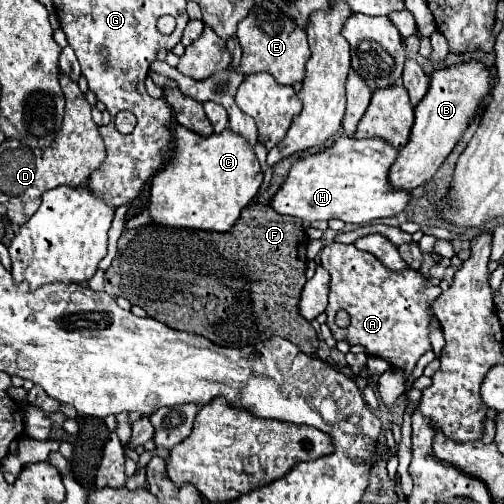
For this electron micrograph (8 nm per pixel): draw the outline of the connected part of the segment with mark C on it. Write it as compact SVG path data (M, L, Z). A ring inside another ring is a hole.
M175 125L173 131L175 137L173 137L171 161L151 181L151 203L149 203L151 219L159 225L175 225L175 227L187 227L197 231L217 231L217 233L229 231L239 219L243 207L247 207L253 201L263 181L263 171L253 149L247 145L245 139L231 133L231 129L219 135L213 133L211 137L201 137L181 125Z

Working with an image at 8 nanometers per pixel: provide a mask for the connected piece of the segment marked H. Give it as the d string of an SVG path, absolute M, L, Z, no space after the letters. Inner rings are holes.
M341 135L327 151L301 159L291 167L287 181L271 199L271 207L303 221L341 219L353 225L399 215L409 207L413 191L397 189L389 181L389 169L397 155L399 149L381 137L357 139Z

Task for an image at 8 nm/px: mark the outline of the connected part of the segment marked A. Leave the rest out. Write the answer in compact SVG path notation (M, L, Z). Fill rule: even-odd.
M329 243L321 251L321 265L331 273L331 291L327 313L327 327L337 341L347 341L349 345L363 345L365 353L371 357L385 359L393 369L401 369L405 379L411 373L423 353L431 349L429 341L429 311L427 307L441 295L441 287L431 285L415 269L391 271L381 265L381 261L357 249L355 245ZM347 309L351 315L351 325L341 329L335 325L335 313Z

